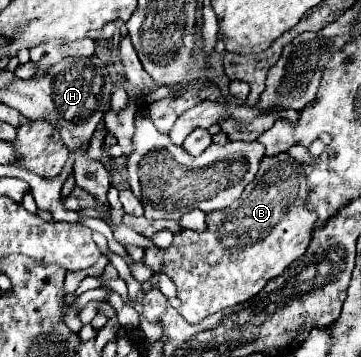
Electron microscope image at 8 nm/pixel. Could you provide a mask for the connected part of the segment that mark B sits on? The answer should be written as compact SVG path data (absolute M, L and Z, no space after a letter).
M288 153L262 157L260 169L254 181L244 189L242 197L236 199L230 207L210 211L206 215L208 229L204 233L184 229L182 233L174 235L174 241L168 249L158 249L158 247L146 249L144 265L150 267L152 271L166 273L174 281L178 289L178 299L182 301L180 315L188 323L196 325L212 313L248 301L250 297L256 297L256 293L266 285L270 277L280 275L292 261L304 255L316 231L316 217L314 213L310 213L310 209L306 209L308 189L304 181L306 181L304 165L292 159Z

